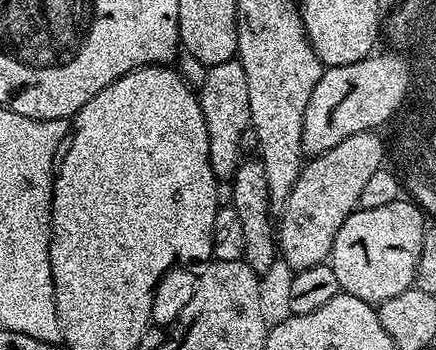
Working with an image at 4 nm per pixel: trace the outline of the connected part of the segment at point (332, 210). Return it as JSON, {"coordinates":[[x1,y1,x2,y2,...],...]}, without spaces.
{"coordinates":[[370,130,361,132,357,136,349,136,349,140,341,140,341,144,337,144,337,148,329,148,324,154,314,155,314,157,304,165,303,171,297,176,297,184,293,184,293,192,289,192,289,200,281,208,281,214,283,214,283,216,281,218,279,216,277,220,277,254,281,261,291,266,293,271,321,266,330,259,331,251,333,250,333,240,337,240,337,232,341,232,341,224,345,224,347,217,349,217,354,210,359,209,359,201,361,200,361,192,364,185,371,179,373,172,377,172,384,165,383,142,378,138,379,136,378,133]]}

